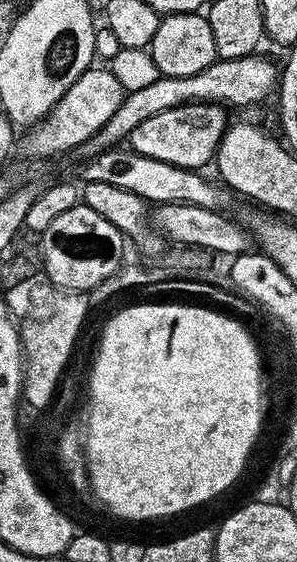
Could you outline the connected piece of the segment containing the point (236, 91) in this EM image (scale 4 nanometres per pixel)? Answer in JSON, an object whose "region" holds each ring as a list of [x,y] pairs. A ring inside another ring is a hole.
{"region":[[[260,55],[242,57],[232,61],[216,60],[203,72],[193,76],[164,77],[160,76],[148,87],[141,87],[138,91],[127,93],[121,106],[100,131],[94,133],[85,144],[79,148],[84,158],[90,159],[107,149],[116,148],[122,144],[145,119],[160,114],[161,111],[172,109],[173,106],[190,104],[193,101],[222,104],[224,106],[247,107],[259,101],[267,92],[274,90],[277,85],[277,69],[274,69],[265,58]]]}

